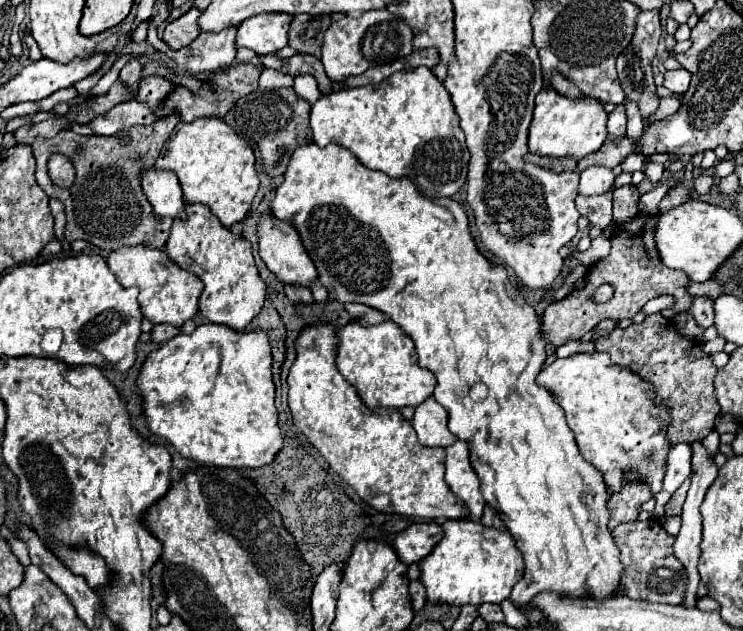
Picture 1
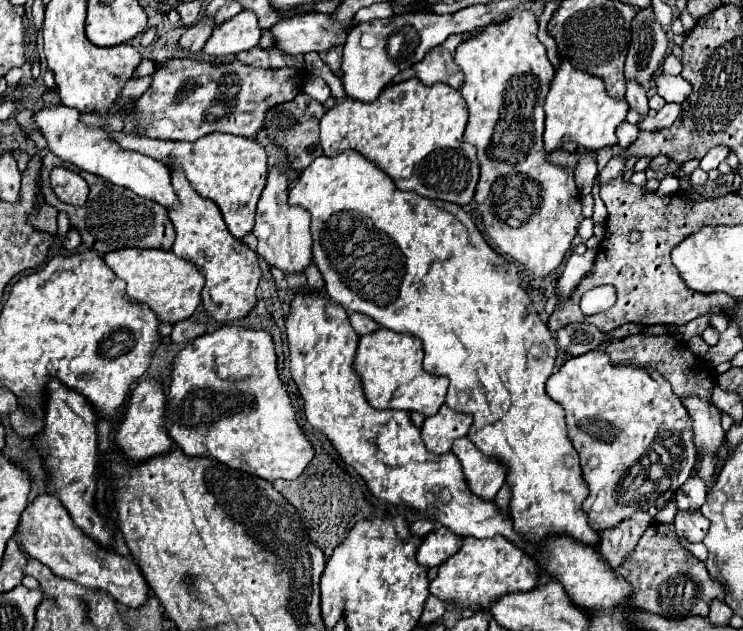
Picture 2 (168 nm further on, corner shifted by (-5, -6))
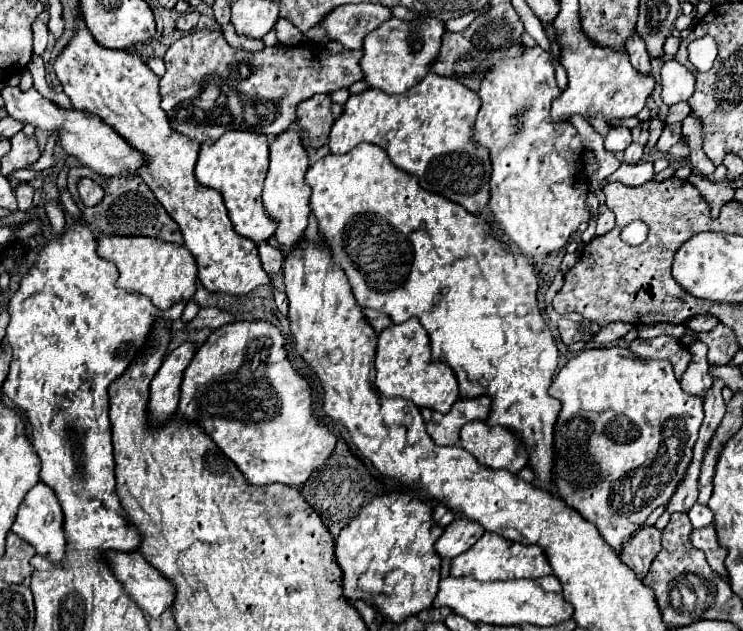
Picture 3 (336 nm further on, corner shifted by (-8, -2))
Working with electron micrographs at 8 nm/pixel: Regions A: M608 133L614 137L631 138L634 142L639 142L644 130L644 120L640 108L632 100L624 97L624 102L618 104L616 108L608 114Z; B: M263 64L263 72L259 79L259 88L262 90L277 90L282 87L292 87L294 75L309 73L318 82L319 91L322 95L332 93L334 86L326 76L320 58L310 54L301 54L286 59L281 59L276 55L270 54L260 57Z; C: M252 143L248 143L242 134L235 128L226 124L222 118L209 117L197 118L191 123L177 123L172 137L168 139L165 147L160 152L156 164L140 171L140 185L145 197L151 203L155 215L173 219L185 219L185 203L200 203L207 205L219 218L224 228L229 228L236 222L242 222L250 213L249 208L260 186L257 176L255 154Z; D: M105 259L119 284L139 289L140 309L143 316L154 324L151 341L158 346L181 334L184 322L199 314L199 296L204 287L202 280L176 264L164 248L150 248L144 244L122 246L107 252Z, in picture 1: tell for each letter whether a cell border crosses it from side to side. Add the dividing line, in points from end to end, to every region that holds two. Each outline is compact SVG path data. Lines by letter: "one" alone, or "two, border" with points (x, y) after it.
A: two, border (621, 105), (624, 107), (626, 116), (625, 135)
B: two, border (264, 67), (273, 67), (283, 73), (293, 75)
C: two, border (153, 167), (167, 169), (175, 175), (184, 200)
D: two, border (154, 325), (157, 323), (170, 323), (180, 327)

